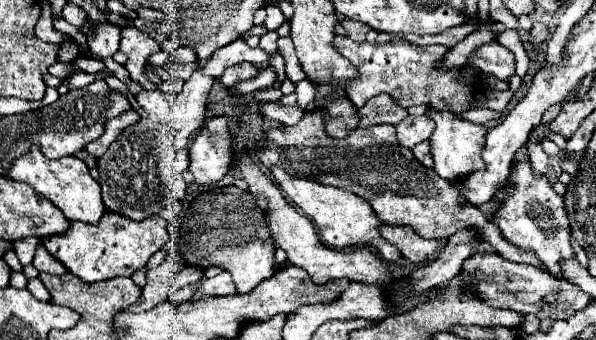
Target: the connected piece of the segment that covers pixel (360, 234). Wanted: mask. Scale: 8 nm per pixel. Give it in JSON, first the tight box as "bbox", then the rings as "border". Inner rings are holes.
{"bbox":[270,166,400,262],"border":[[[276,166],[270,172],[276,178],[282,192],[318,226],[322,240],[330,248],[340,250],[342,244],[344,246],[348,246],[348,244],[366,244],[366,246],[376,248],[378,254],[386,262],[396,262],[400,258],[400,252],[392,244],[384,242],[384,238],[380,238],[378,226],[382,226],[382,224],[378,222],[376,216],[372,216],[372,208],[364,202],[364,198],[360,198],[356,194],[350,194],[348,190],[340,190],[340,188],[324,186],[324,184],[318,184],[318,182],[312,182],[312,180],[306,180],[306,178],[290,176],[288,172],[284,172],[282,168],[276,168]]]}

